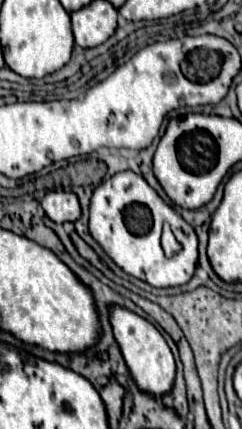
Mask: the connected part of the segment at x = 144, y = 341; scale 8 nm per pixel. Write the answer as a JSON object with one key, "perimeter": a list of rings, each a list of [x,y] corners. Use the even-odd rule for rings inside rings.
{"perimeter":[[[110,305],[108,307],[108,319],[112,325],[114,339],[120,347],[124,361],[126,361],[134,381],[138,383],[138,387],[144,391],[152,391],[152,395],[156,395],[156,397],[162,397],[162,393],[170,391],[172,383],[174,383],[176,363],[174,363],[172,351],[166,343],[166,339],[162,337],[162,333],[148,319],[136,315],[134,311],[130,311],[122,305]]]}

